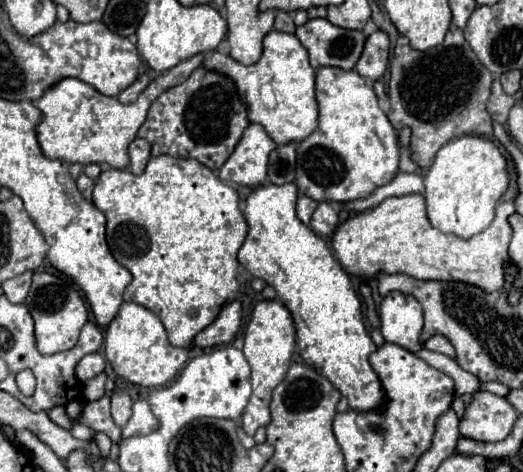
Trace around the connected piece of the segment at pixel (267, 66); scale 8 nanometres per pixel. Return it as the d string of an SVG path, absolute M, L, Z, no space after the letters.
M278 30L268 32L264 36L264 52L256 64L236 64L230 56L212 52L206 56L202 66L234 80L240 100L248 108L248 120L264 126L276 144L300 142L316 130L318 108L314 96L314 68L308 64L308 54L294 34Z

